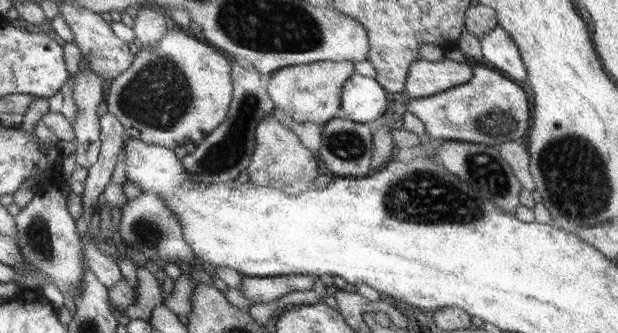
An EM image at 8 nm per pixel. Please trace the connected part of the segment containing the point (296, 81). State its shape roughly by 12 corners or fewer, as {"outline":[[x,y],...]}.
{"outline":[[316,61],[266,78],[297,123],[340,115],[351,61]]}

